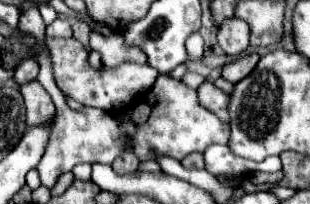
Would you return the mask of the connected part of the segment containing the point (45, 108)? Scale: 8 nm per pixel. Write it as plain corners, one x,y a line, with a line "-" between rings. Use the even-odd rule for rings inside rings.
33,80
31,84
21,86
21,94
27,106
27,128
49,126
55,118
55,106
45,88

